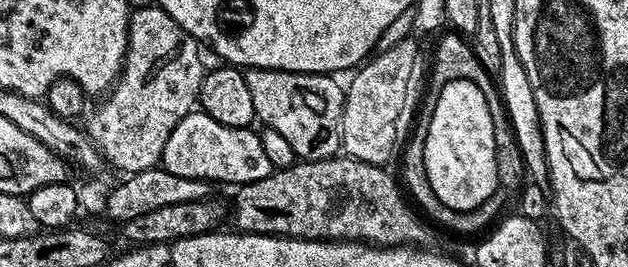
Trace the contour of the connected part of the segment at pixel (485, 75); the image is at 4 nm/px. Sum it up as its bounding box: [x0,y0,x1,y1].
[402,30,511,233]

